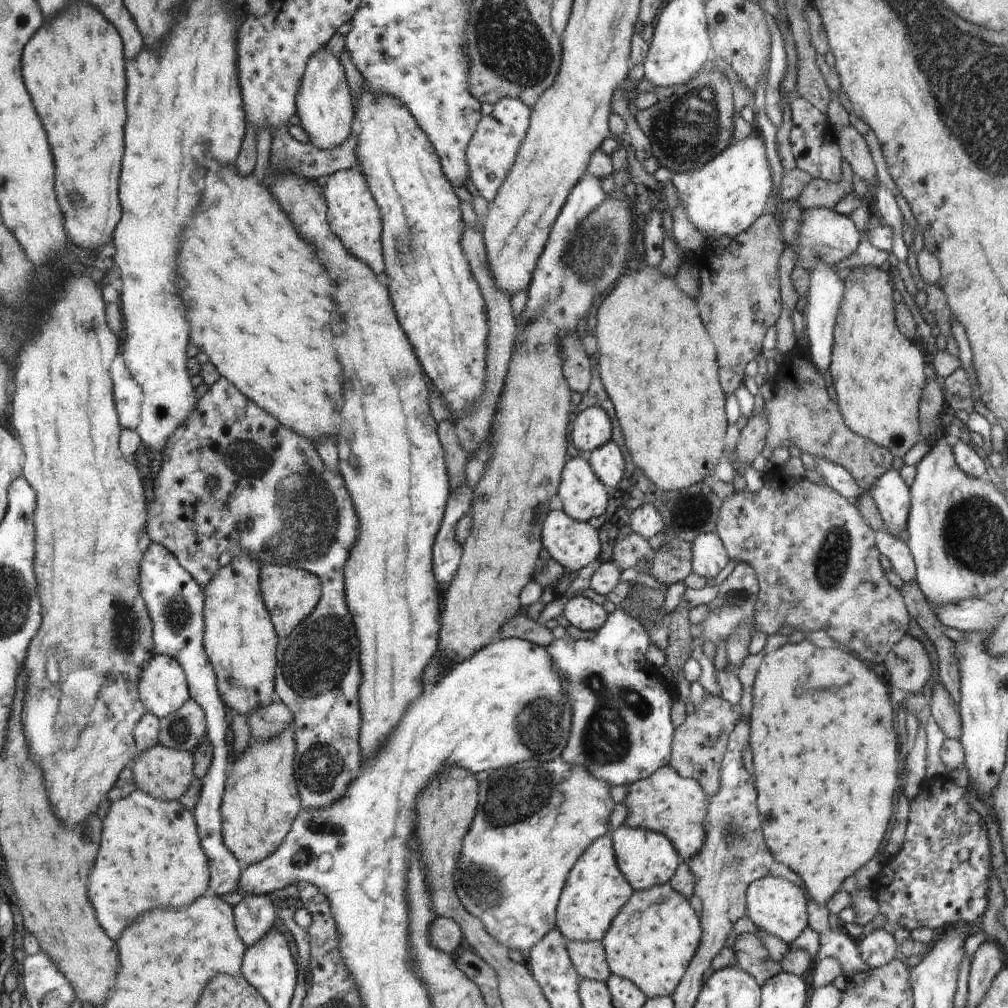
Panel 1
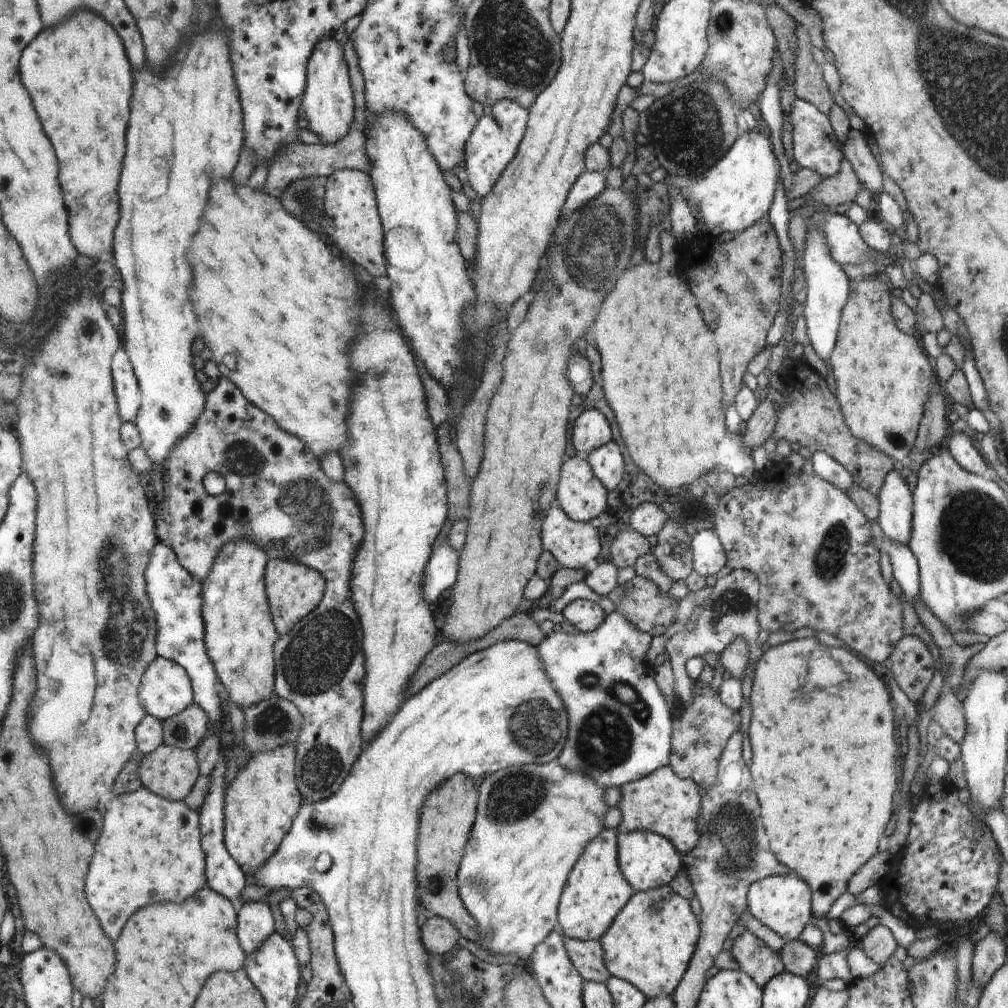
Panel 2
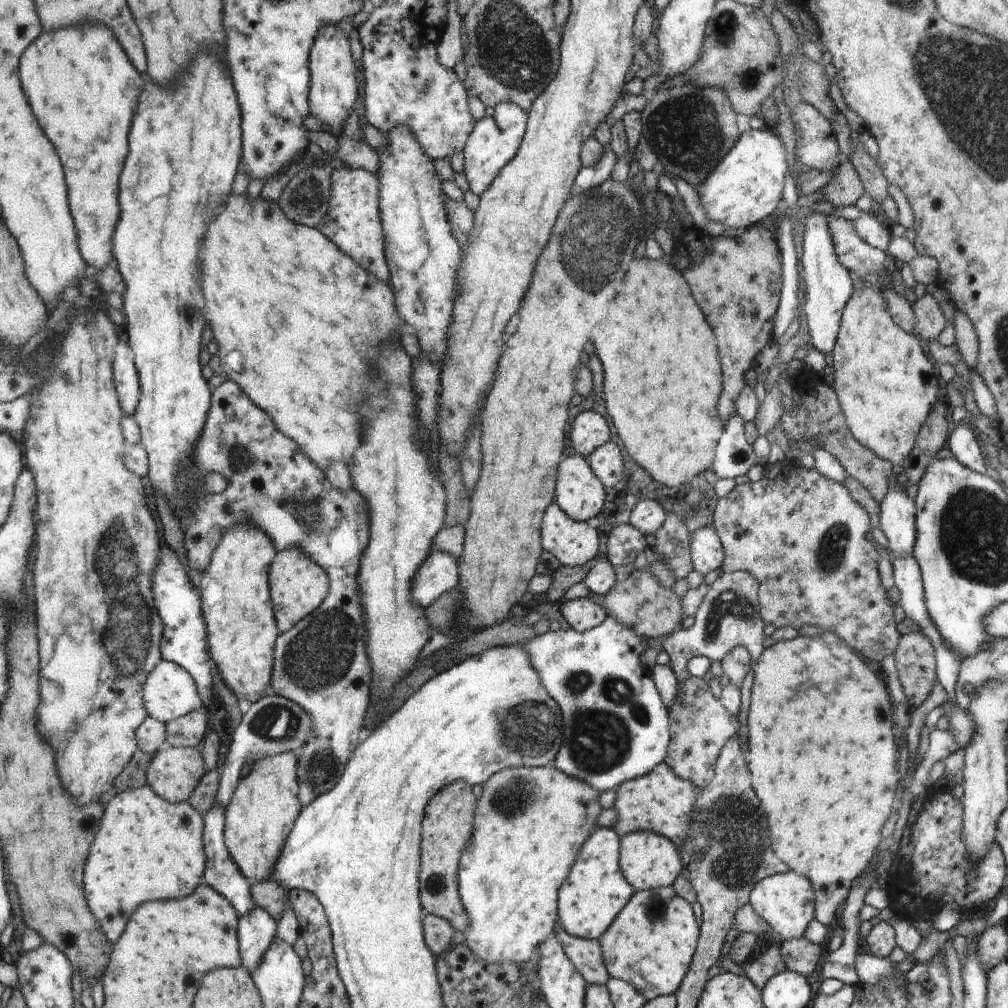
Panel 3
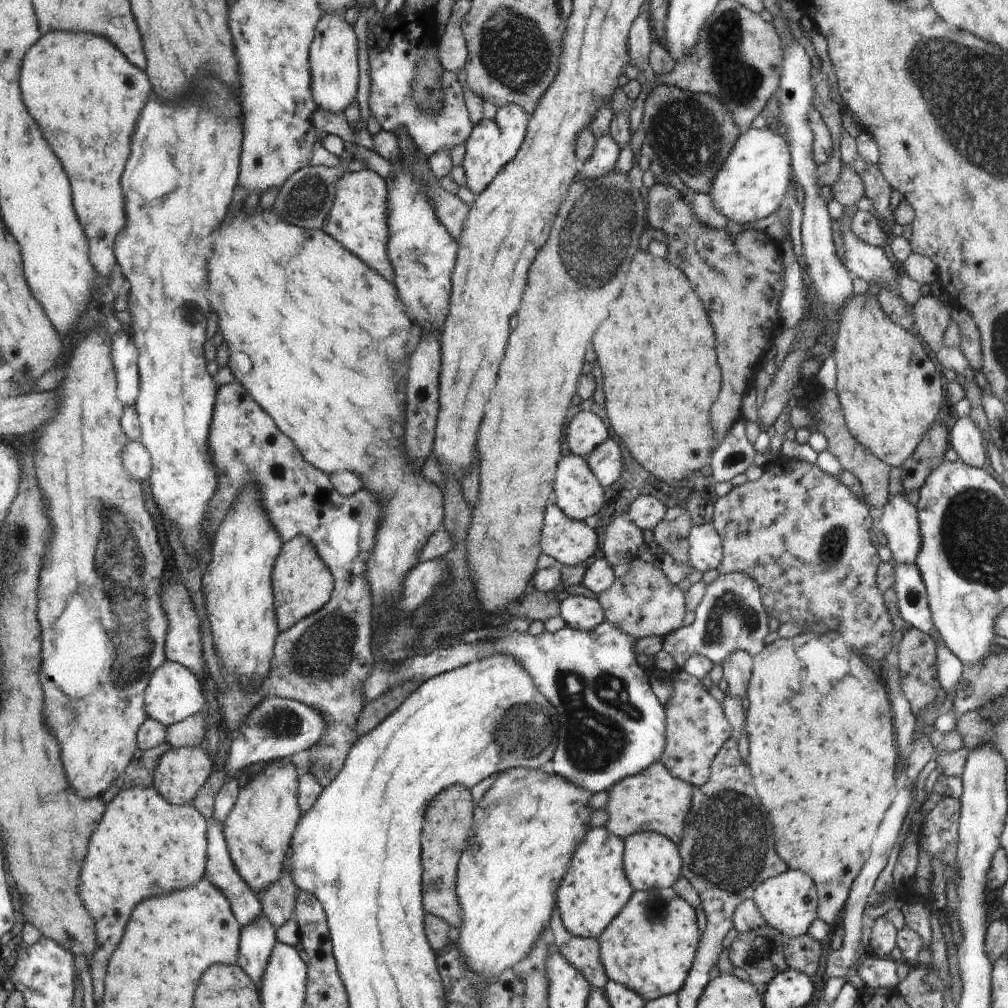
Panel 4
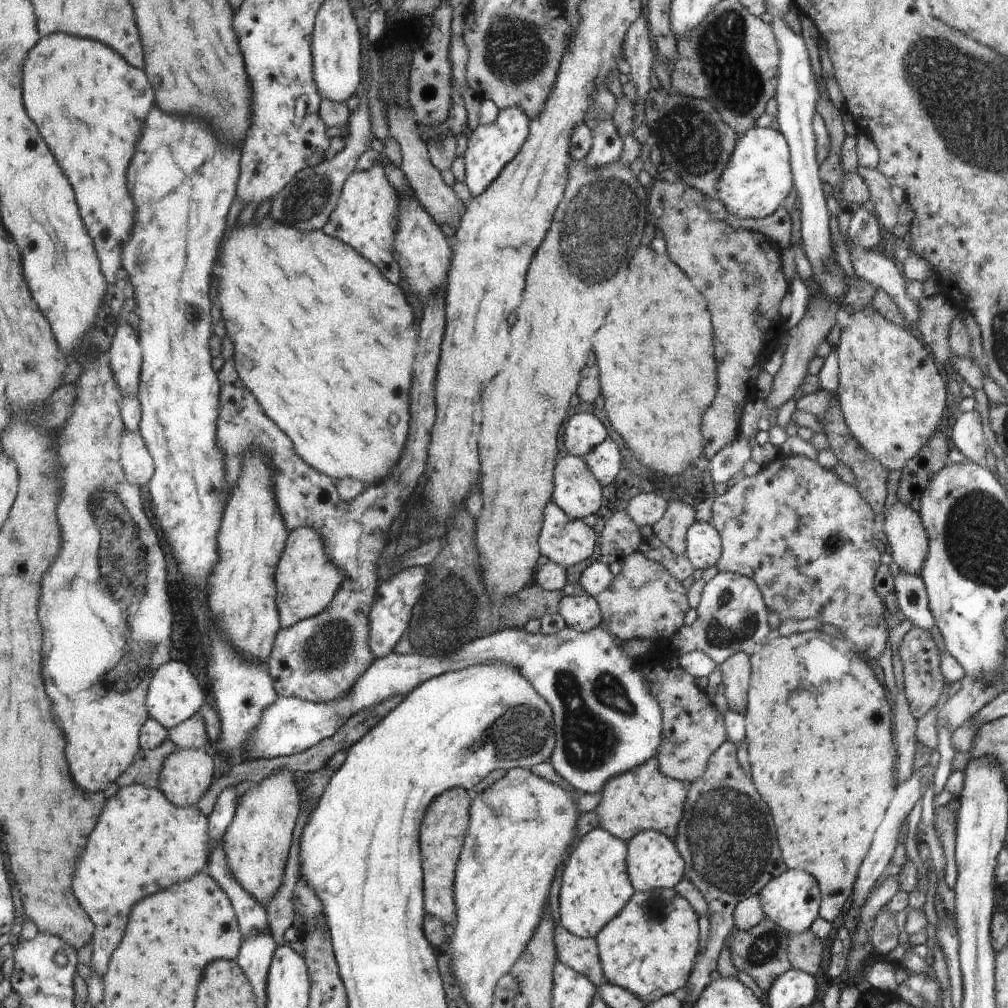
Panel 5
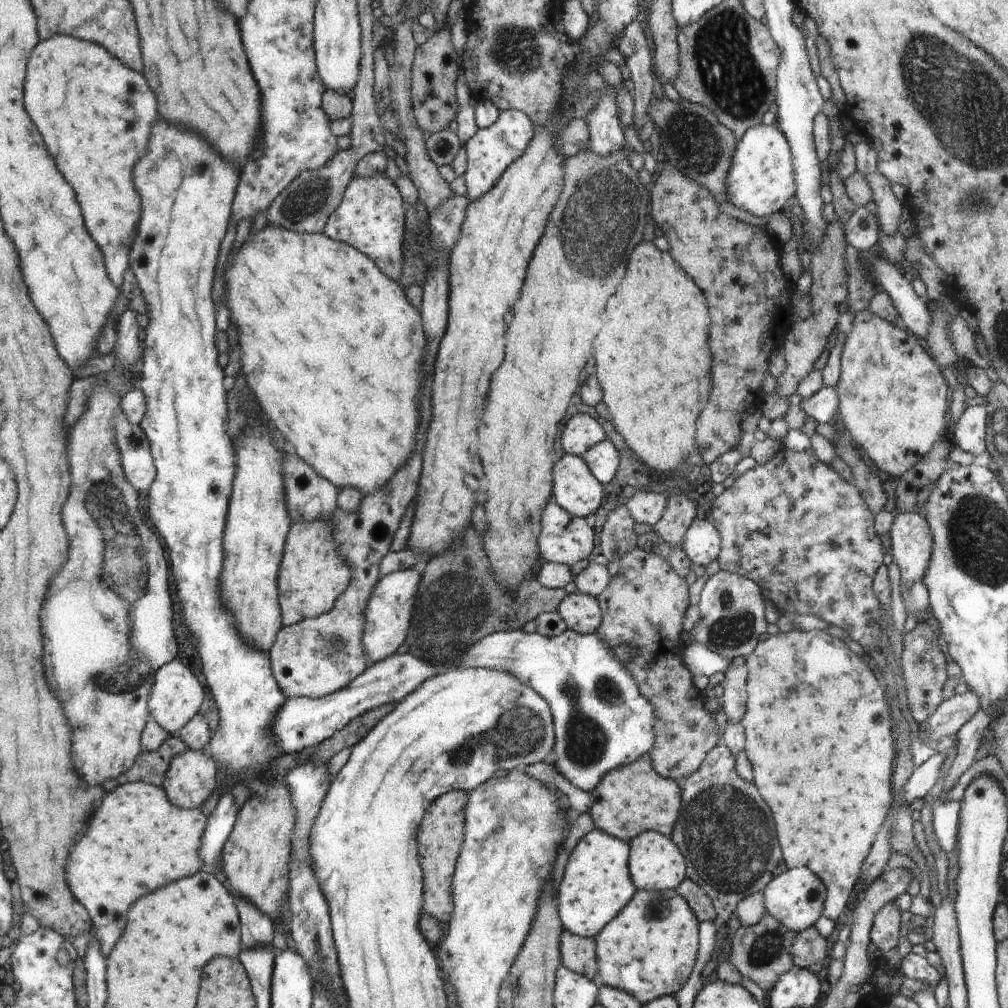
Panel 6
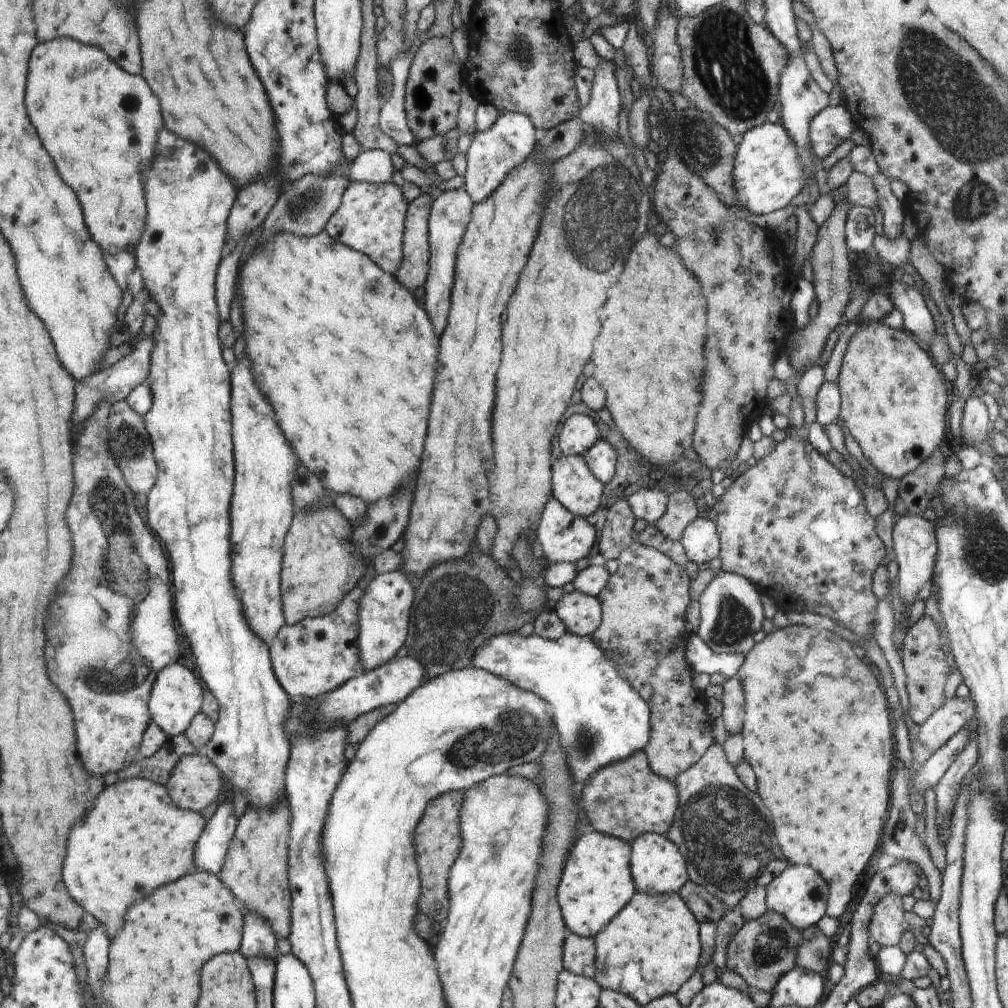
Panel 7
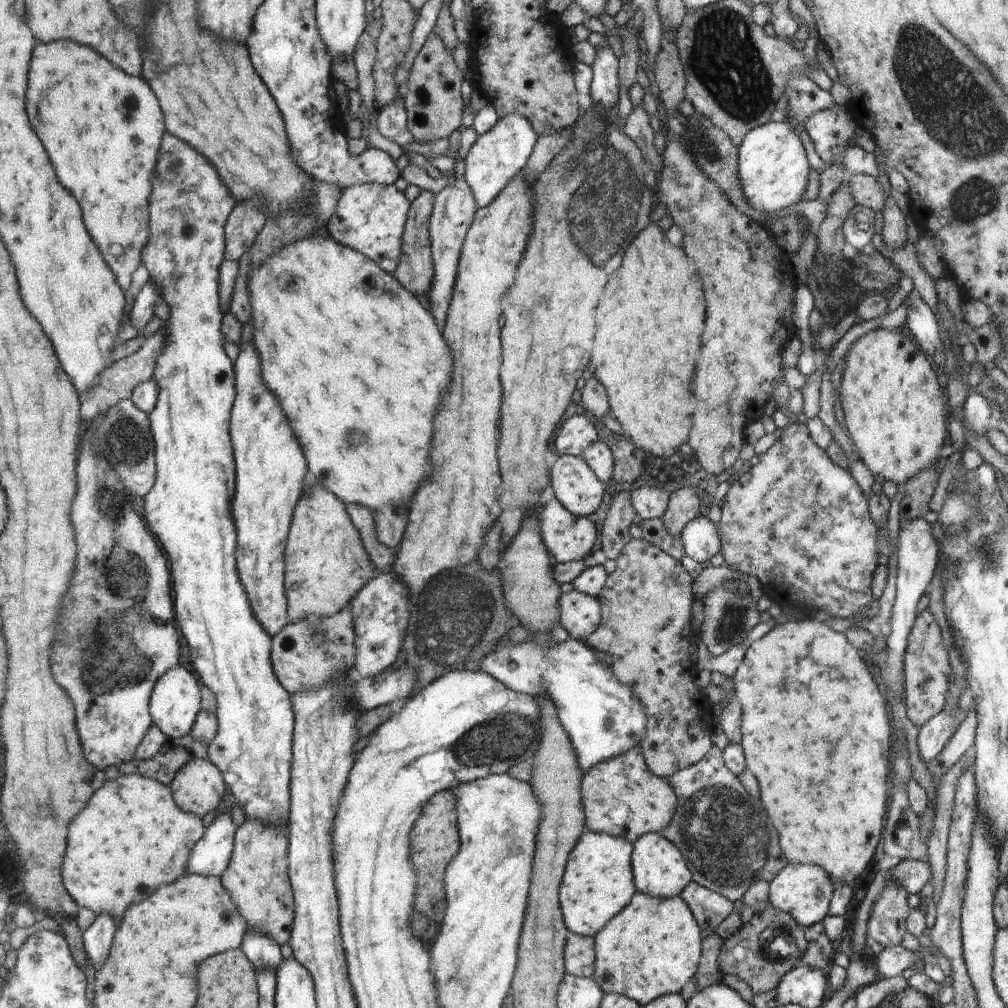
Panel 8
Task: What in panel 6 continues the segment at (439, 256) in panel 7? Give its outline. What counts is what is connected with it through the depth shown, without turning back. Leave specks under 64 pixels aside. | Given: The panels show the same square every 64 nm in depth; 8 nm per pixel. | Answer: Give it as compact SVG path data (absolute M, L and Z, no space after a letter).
M454 195L450 200L444 200L434 212L430 213L427 224L431 225L432 240L435 241L436 248L440 248L440 260L436 268L427 270L426 282L421 284L423 288L422 306L420 312L423 315L423 324L426 328L428 324L428 338L432 338L432 344L428 348L428 360L426 360L426 384L422 390L424 404L420 404L420 414L424 424L420 426L420 448L416 448L416 456L410 458L408 466L400 467L391 482L384 488L374 494L362 496L360 506L354 512L346 512L339 506L338 489L331 481L322 477L307 463L302 460L293 450L293 447L287 442L282 433L267 419L263 419L257 406L252 404L248 406L248 400L236 392L233 385L228 389L228 404L230 404L230 436L234 444L238 446L240 434L244 428L252 424L252 420L264 422L275 443L283 451L284 460L283 475L286 477L286 491L284 496L287 501L287 509L291 515L291 524L295 522L304 522L307 519L332 520L332 536L335 536L336 548L339 549L339 555L347 560L348 568L354 570L354 576L351 584L343 594L336 599L335 606L330 612L316 618L308 618L294 625L283 625L279 631L278 638L269 652L271 659L271 669L279 687L283 689L284 696L287 698L308 697L311 699L324 698L333 692L338 692L346 688L352 680L363 674L369 666L369 657L363 648L363 636L366 630L366 614L369 603L372 600L375 586L384 578L382 574L383 559L387 558L387 552L390 550L390 544L394 539L394 534L402 522L402 516L406 514L410 502L414 500L419 492L419 480L423 474L423 456L424 442L426 434L431 424L432 412L430 412L430 372L432 372L432 362L438 352L440 341L444 336L447 326L448 316L448 256L454 242L460 234L464 214L468 208L470 200L468 197Z

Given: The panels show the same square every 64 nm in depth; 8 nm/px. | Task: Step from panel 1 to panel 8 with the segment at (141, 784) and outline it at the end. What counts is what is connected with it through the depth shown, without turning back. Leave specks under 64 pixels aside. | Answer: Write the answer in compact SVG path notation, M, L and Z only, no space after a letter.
M198 758L186 764L171 787L180 808L201 817L214 812L228 792L224 773L209 758Z

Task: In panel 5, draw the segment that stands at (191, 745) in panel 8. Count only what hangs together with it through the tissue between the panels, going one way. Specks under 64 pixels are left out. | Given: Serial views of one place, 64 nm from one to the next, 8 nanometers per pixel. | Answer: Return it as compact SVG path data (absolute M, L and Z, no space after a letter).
M168 739L154 750L141 749L135 763L117 780L117 783L120 787L133 784L148 785L150 788L160 787L168 756L179 749L179 744L172 739Z

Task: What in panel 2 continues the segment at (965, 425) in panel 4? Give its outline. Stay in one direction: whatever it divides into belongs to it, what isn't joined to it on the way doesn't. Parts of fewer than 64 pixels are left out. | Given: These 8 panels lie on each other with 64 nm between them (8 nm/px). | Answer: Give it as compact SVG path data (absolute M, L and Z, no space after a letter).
M962 433L953 434L947 448L952 456L959 461L959 464L967 469L968 472L985 478L989 478L990 474L992 474L988 470L988 464L980 456L980 452L974 448L970 436Z

